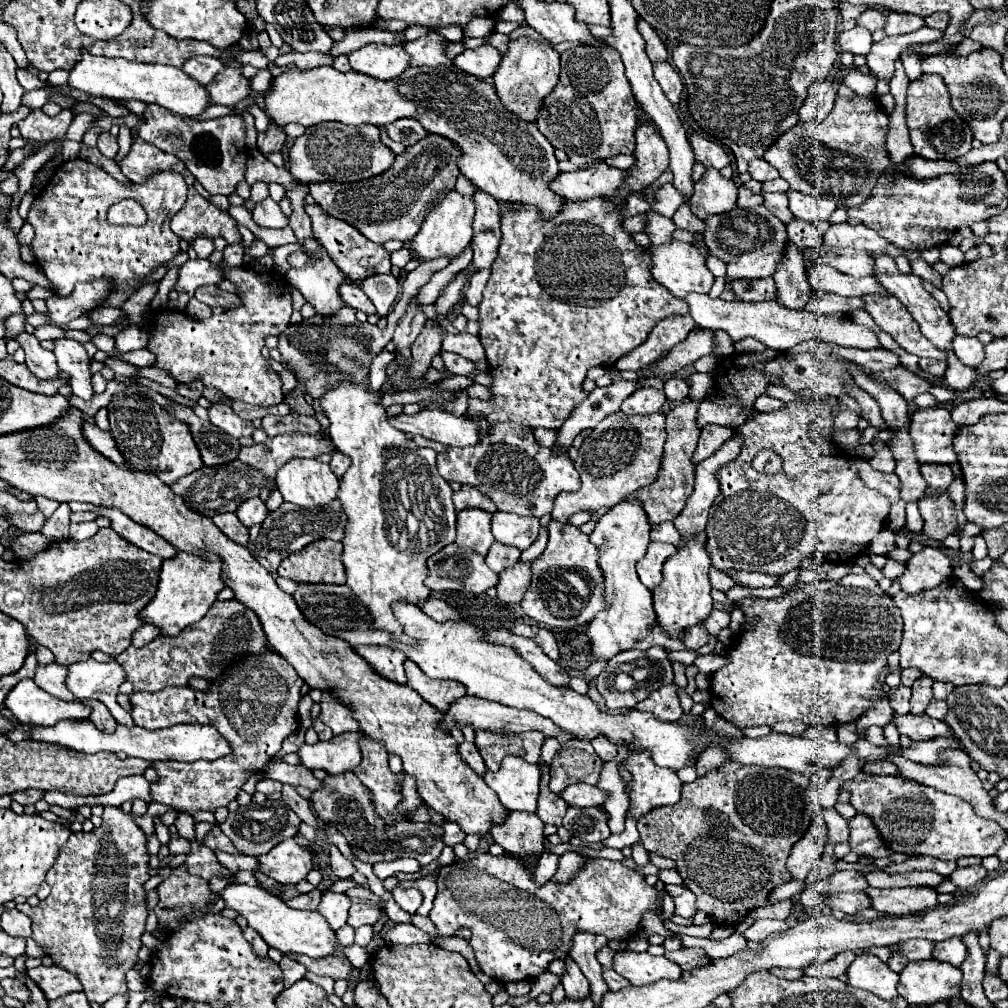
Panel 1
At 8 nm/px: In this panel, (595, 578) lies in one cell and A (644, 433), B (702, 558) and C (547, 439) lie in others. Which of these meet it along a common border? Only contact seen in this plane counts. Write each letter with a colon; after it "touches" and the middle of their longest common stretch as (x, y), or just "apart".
A: touches (560, 522)
B: apart
C: apart

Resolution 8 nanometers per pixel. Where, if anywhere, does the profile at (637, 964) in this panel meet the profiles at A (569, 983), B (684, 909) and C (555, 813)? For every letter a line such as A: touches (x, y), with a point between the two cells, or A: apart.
A: apart
B: apart
C: apart

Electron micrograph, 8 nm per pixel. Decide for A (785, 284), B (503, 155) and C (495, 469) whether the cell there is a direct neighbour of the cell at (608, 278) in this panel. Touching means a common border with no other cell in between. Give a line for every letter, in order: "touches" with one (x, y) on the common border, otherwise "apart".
A: apart
B: touches (539, 212)
C: touches (498, 422)

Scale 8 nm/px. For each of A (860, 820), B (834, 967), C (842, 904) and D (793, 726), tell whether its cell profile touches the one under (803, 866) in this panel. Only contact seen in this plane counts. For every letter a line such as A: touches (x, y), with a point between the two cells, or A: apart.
A: apart
B: apart
C: apart
D: apart

